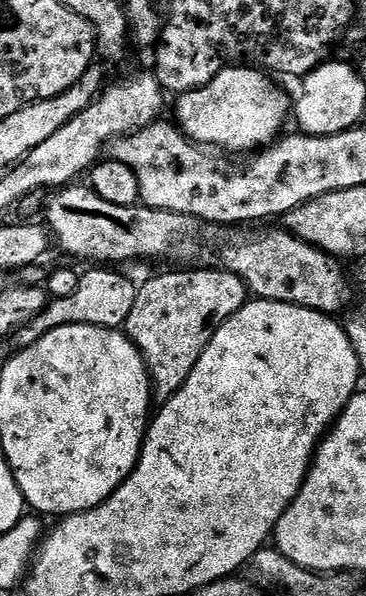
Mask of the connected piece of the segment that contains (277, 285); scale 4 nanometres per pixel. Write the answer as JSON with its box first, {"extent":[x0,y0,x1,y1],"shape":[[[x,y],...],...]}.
{"extent":[46,185,350,317],"shape":[[[67,185],[61,189],[55,190],[54,195],[50,199],[50,204],[46,207],[46,219],[49,230],[52,232],[53,238],[67,251],[70,255],[75,255],[78,259],[95,259],[98,265],[125,265],[135,261],[155,261],[154,259],[171,259],[174,265],[193,265],[198,269],[221,269],[236,273],[238,277],[246,283],[247,292],[251,296],[259,299],[267,299],[268,301],[276,301],[277,303],[287,303],[288,305],[297,305],[304,309],[312,309],[319,311],[331,317],[341,316],[341,311],[350,303],[350,279],[346,276],[346,271],[341,262],[335,256],[330,255],[327,251],[322,251],[319,247],[314,247],[308,241],[304,241],[300,237],[296,237],[291,231],[279,229],[279,231],[254,231],[258,229],[247,229],[242,225],[223,225],[221,223],[206,223],[202,219],[197,219],[191,215],[184,213],[172,213],[171,211],[161,211],[155,207],[145,205],[135,205],[125,207],[124,205],[112,205],[112,201],[104,201],[104,197],[100,197],[94,192],[93,187],[89,185]]]}

